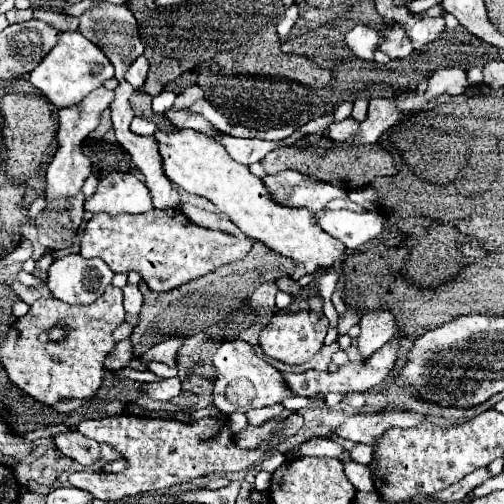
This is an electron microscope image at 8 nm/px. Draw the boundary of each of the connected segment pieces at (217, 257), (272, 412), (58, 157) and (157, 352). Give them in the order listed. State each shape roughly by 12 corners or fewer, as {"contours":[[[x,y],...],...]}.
{"contours":[[[176,209],[94,215],[80,255],[178,289],[246,257],[250,239]],[[280,403],[250,409],[248,425],[262,425],[272,417],[282,415]],[[94,89],[58,111],[58,151],[46,171],[46,199],[74,197],[90,175],[80,145],[114,91]],[[170,337],[154,345],[140,357],[148,369],[150,361],[174,367],[176,351],[182,343]]]}

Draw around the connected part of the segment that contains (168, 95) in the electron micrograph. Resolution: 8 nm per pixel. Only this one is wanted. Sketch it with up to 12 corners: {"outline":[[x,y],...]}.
{"outline":[[162,91],[152,99],[155,113],[165,113],[173,106],[176,95]]}

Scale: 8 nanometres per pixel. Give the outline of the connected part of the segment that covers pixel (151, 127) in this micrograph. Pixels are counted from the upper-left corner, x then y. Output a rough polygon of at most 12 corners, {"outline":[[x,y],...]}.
{"outline":[[142,117],[132,119],[134,133],[138,135],[152,135],[156,125]]}

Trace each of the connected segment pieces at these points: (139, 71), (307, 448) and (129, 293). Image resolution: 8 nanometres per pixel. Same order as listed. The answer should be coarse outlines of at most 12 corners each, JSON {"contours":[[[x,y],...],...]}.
{"contours":[[[140,55],[126,71],[126,81],[140,89],[146,81],[148,61]],[[312,437],[298,455],[328,455],[350,461],[350,455],[332,439]],[[126,285],[126,315],[138,317],[142,293],[134,285]]]}

